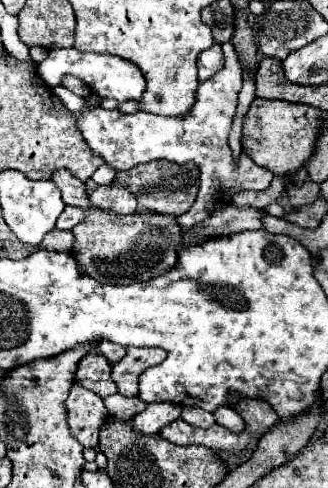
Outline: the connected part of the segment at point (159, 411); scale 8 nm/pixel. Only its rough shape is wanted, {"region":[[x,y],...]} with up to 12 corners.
{"region":[[149,404],[131,424],[137,434],[153,436],[179,418],[181,406]]}

